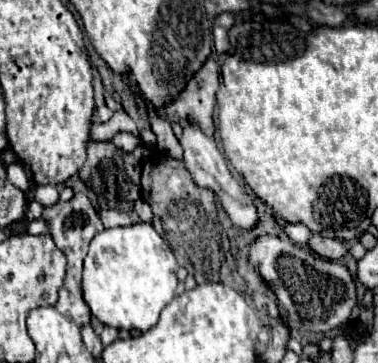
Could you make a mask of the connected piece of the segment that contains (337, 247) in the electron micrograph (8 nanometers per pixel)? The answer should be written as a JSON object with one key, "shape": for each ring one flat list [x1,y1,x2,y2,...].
{"shape":[[311,236,309,240,311,250,315,250,325,260,339,260,347,254,347,248,337,238,323,238,323,236]]}

